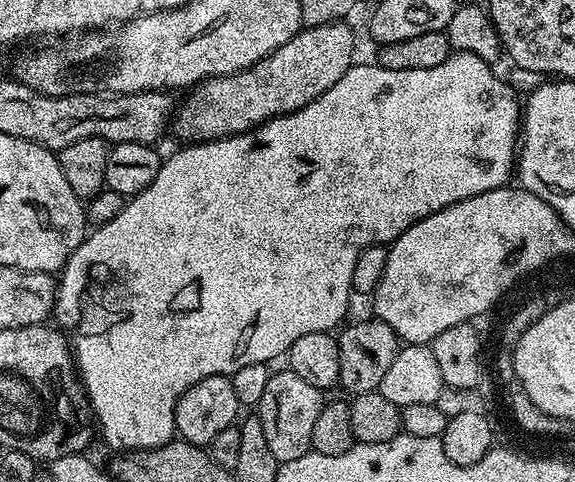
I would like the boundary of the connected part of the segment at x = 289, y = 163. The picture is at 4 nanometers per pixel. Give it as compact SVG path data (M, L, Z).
M455 51L447 60L440 62L440 66L432 66L432 70L388 70L377 62L371 62L371 64L361 64L361 62L358 62L347 70L344 78L340 78L340 82L336 82L336 86L324 90L324 94L320 94L320 98L308 102L308 106L304 106L300 110L290 112L287 116L272 118L260 126L249 128L247 132L239 132L237 136L225 136L219 140L187 143L185 146L182 146L179 152L172 153L170 157L167 155L162 161L156 178L152 178L150 185L144 190L140 190L140 194L129 197L124 210L120 210L120 214L116 214L116 218L112 218L112 222L108 222L99 228L94 228L87 235L86 239L80 242L80 246L76 246L76 250L68 258L68 262L62 267L60 273L58 296L54 300L52 316L55 321L58 319L56 321L57 327L63 333L71 334L70 332L74 332L74 336L72 335L72 351L74 353L76 371L85 389L86 399L90 402L90 410L93 419L96 421L100 440L102 436L103 442L108 447L115 448L113 451L118 454L164 446L170 440L175 439L176 436L174 431L176 402L189 388L196 386L196 382L200 382L209 376L231 377L236 370L240 370L240 366L252 366L253 364L269 365L271 363L270 360L276 359L277 356L285 357L289 353L292 342L296 342L296 338L300 338L304 334L316 334L317 332L333 333L347 319L347 317L345 318L346 311L350 308L350 296L352 297L352 269L356 267L356 258L360 258L360 254L364 254L364 250L368 250L372 246L389 246L393 244L396 238L400 238L400 234L404 234L404 230L408 230L408 226L428 218L428 214L436 214L456 202L464 202L464 198L472 198L476 194L484 194L488 190L507 187L516 172L516 141L520 136L520 100L518 104L520 96L506 80L505 82L502 81L490 68L492 68L491 65L483 60L481 56L477 56L477 54L472 52L459 51Z

